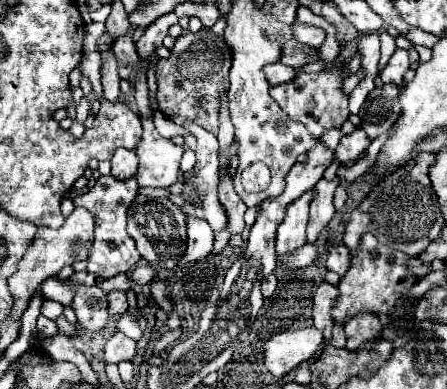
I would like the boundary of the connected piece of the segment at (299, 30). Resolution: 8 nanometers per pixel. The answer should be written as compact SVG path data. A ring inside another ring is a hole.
M292 23L292 31L294 31L294 39L304 43L304 45L310 45L310 47L320 47L326 39L326 33L318 27L312 27L312 25L306 25L306 23Z

